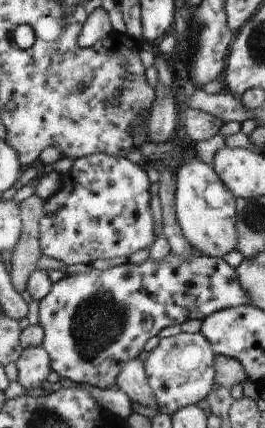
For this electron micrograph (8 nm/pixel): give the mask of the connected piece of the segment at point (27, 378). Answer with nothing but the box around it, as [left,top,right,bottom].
[16,347,51,389]

